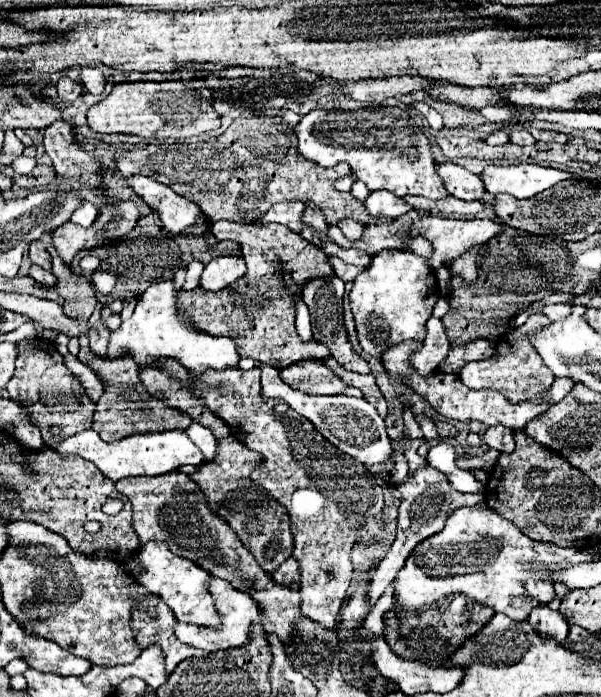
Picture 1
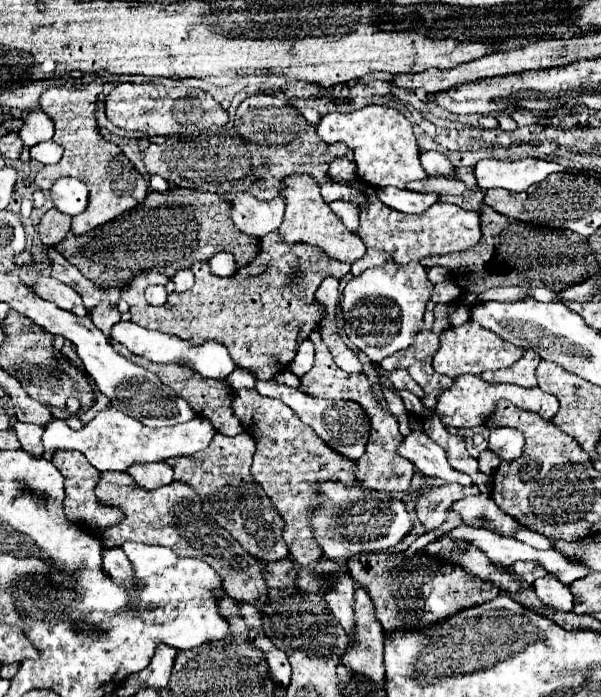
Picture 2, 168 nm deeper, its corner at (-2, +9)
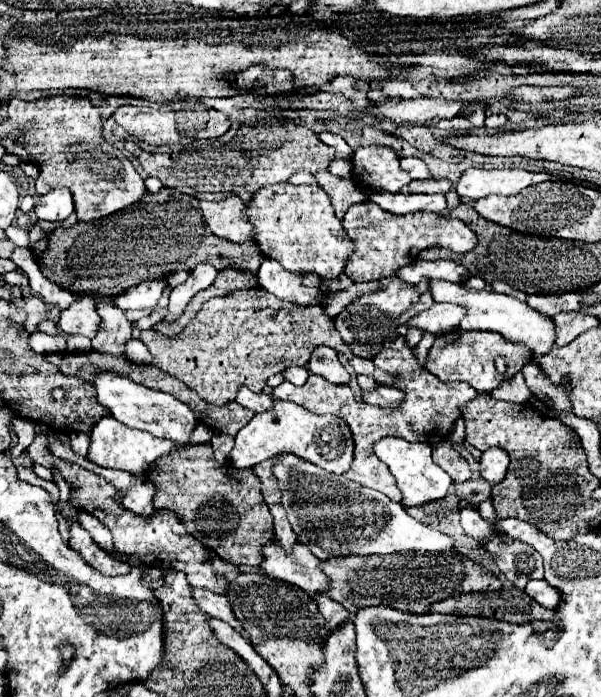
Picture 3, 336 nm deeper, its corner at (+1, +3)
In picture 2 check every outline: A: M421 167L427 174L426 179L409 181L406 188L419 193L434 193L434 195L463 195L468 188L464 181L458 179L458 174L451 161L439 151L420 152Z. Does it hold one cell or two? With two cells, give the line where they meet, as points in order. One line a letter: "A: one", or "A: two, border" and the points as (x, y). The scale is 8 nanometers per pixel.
A: two, border (427, 176), (442, 176), (457, 178)

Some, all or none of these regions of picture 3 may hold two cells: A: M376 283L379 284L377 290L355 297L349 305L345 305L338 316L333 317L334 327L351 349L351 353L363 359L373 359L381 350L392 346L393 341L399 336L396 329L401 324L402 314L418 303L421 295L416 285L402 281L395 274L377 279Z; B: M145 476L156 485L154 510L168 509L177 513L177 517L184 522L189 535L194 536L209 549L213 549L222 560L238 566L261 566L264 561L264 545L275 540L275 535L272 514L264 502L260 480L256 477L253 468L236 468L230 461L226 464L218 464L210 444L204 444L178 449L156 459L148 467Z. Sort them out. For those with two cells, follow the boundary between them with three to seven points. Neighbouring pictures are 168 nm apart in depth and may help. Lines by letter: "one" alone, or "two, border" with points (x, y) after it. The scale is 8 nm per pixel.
A: one
B: one

